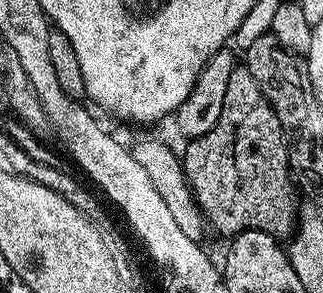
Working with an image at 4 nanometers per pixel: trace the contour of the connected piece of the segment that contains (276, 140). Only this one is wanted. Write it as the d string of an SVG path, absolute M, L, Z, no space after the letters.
M239 65L231 73L231 82L223 100L223 113L219 121L215 121L215 129L203 137L188 140L184 145L185 180L212 230L214 227L226 237L242 235L244 231L266 231L268 235L278 237L290 234L299 211L299 195L289 170L289 148L275 109L271 109L267 97L263 97L263 89L259 89L259 81L251 77L248 67Z

